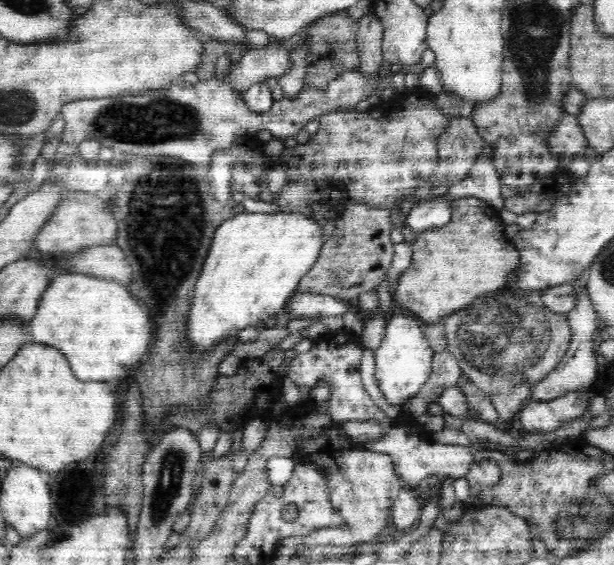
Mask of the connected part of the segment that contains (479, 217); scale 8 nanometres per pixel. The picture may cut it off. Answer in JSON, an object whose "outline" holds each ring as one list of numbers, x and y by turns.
{"outline":[[474,197,457,198,453,201,453,213,446,225,428,229,417,235,412,244,412,260,398,278,393,293,396,307,412,311,421,323,440,322,442,317,470,306,474,299,486,291,502,288,514,276,520,263,520,254,509,242,505,234,505,223,500,211,492,208,486,201]]}

